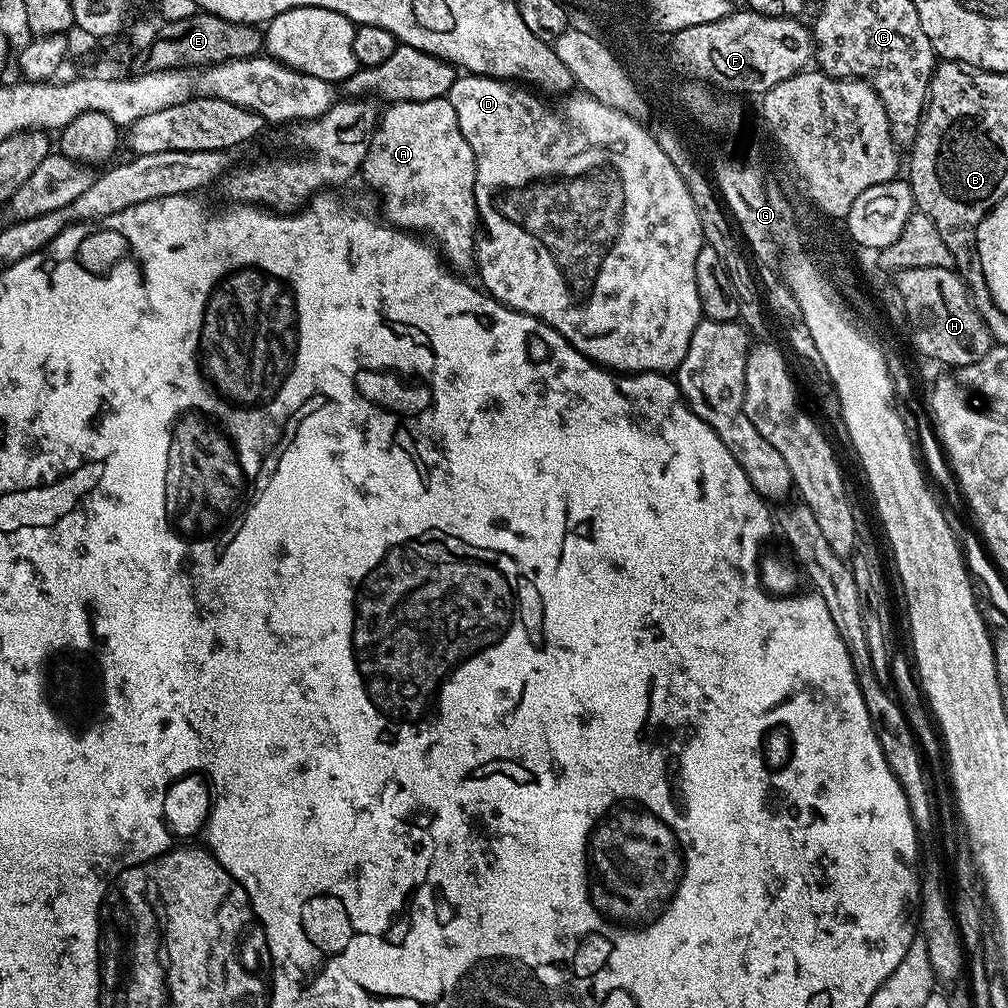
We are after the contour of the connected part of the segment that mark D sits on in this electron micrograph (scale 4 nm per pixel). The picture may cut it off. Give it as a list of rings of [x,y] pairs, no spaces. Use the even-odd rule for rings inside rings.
[[[471,74],[457,75],[454,86],[450,86],[446,98],[450,102],[450,106],[454,106],[454,114],[458,114],[458,126],[462,130],[462,138],[466,138],[466,142],[470,142],[470,150],[474,150],[474,158],[476,159],[474,198],[476,199],[476,209],[480,215],[479,227],[482,229],[482,235],[476,242],[476,261],[478,263],[478,269],[480,268],[481,281],[479,280],[479,283],[482,285],[483,291],[487,292],[488,295],[492,296],[498,302],[507,304],[509,308],[518,310],[527,316],[533,316],[534,318],[543,320],[551,328],[558,330],[558,334],[562,334],[562,338],[566,338],[566,342],[573,344],[586,359],[591,360],[593,364],[600,365],[601,368],[611,370],[613,373],[635,374],[637,372],[663,372],[668,374],[679,368],[682,358],[686,358],[686,350],[690,346],[690,338],[702,319],[700,303],[698,302],[698,286],[694,282],[694,262],[698,262],[698,250],[704,248],[706,241],[703,236],[701,223],[698,222],[698,213],[694,208],[694,201],[690,198],[690,191],[686,188],[686,184],[682,182],[682,177],[674,168],[674,164],[670,162],[670,158],[666,156],[666,153],[656,141],[655,135],[651,131],[648,133],[640,125],[641,121],[639,119],[630,117],[624,112],[619,112],[602,102],[598,102],[593,96],[587,94],[568,94],[561,99],[564,100],[561,104],[556,104],[551,108],[550,105],[543,104],[539,100],[541,97],[535,91],[529,90],[527,87],[521,86],[516,82],[495,80],[489,76],[474,76]]]

